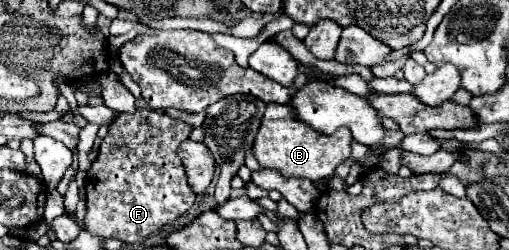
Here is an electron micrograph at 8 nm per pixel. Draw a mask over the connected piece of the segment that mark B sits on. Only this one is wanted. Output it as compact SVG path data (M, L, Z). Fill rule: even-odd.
M268 103L254 141L254 157L262 167L276 169L284 177L304 177L310 181L332 177L336 167L350 159L352 133L348 129L338 129L338 133L334 135L324 135L306 125L304 121L296 119L296 113L292 111L294 109L290 103Z

